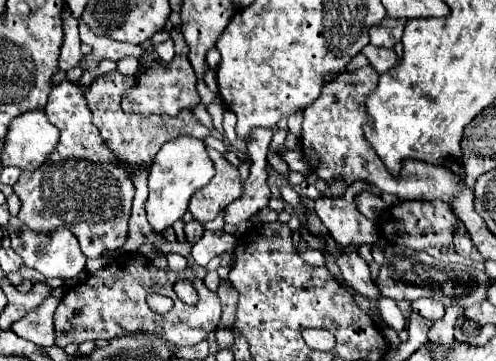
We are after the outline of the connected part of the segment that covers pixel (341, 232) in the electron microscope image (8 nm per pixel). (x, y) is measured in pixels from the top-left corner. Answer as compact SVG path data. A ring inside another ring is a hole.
M362 180L350 184L342 196L320 196L314 202L314 210L318 214L318 218L322 220L322 224L328 228L330 236L340 244L340 246L348 246L348 244L372 244L378 240L380 230L374 222L370 222L368 218L360 216L358 208L356 208L356 194L368 190L369 184Z

